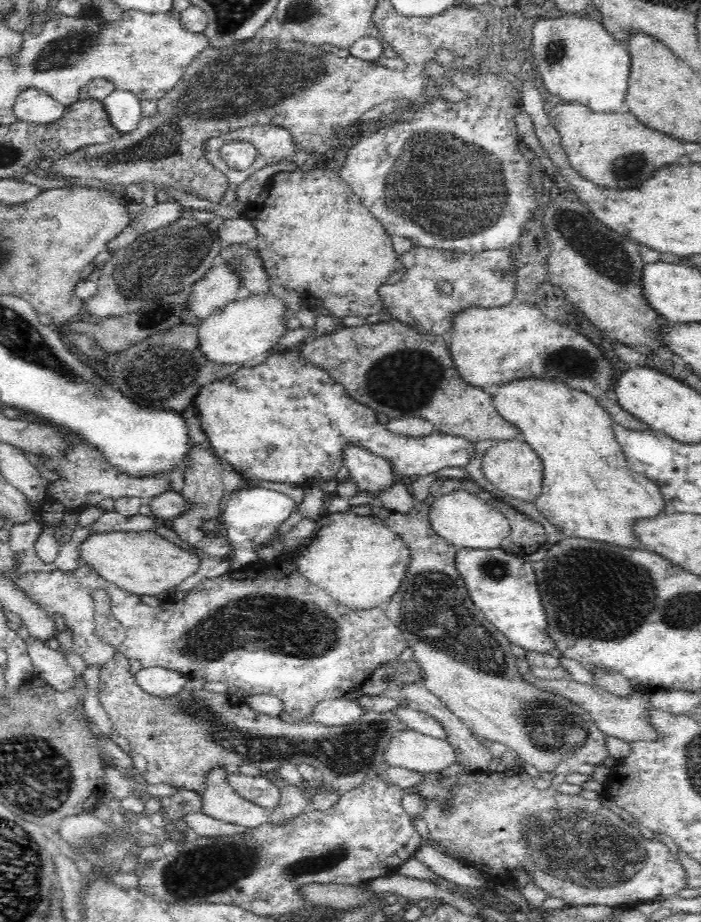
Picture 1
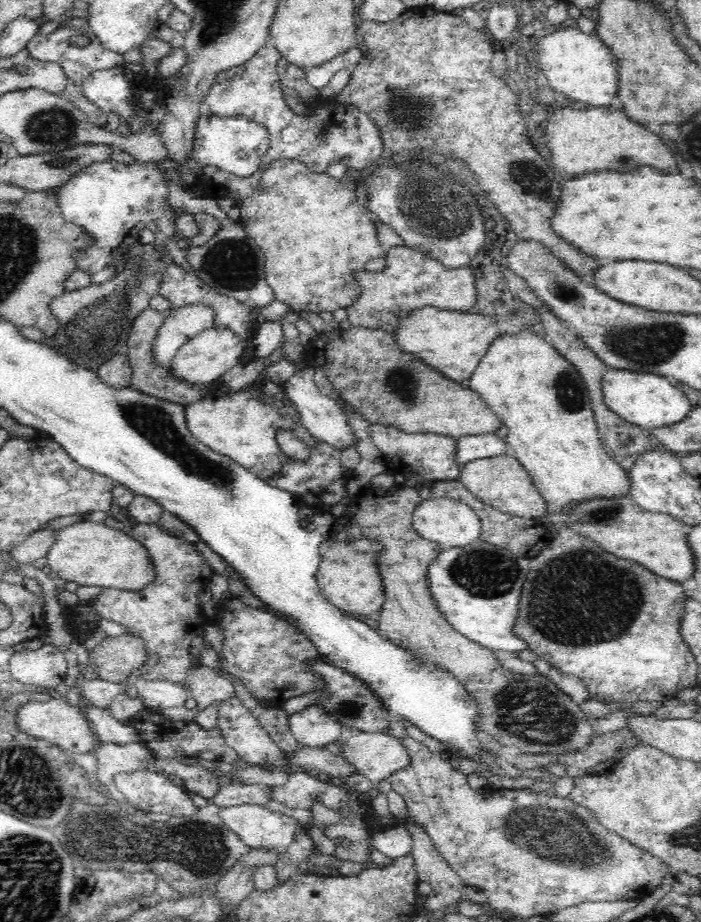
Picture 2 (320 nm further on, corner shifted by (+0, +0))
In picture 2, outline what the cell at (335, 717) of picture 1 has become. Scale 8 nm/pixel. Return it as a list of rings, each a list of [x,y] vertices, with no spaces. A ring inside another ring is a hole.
[[[311,705],[289,717],[290,731],[294,733],[298,744],[304,746],[324,747],[335,742],[342,732],[342,721],[325,706]]]

